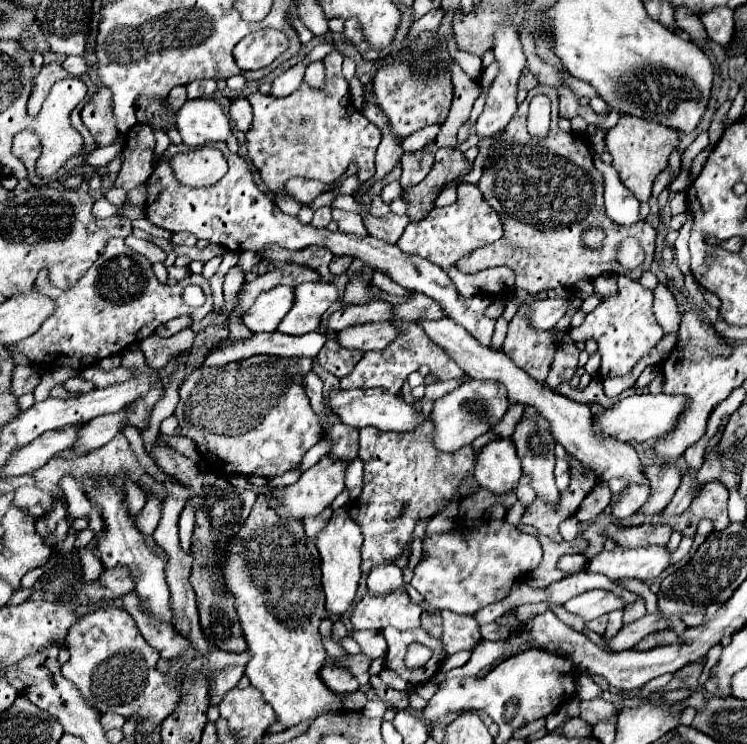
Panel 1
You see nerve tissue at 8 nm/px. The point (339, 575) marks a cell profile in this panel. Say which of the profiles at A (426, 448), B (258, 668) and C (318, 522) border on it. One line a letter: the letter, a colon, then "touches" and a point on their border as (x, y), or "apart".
A: touches (361, 535)
B: touches (321, 577)
C: touches (325, 525)

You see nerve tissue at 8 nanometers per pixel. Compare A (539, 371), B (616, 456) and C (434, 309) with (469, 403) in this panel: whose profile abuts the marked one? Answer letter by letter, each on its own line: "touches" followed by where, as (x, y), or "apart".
A: apart
B: touches (497, 383)
C: apart

